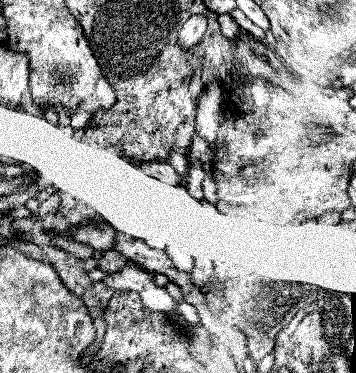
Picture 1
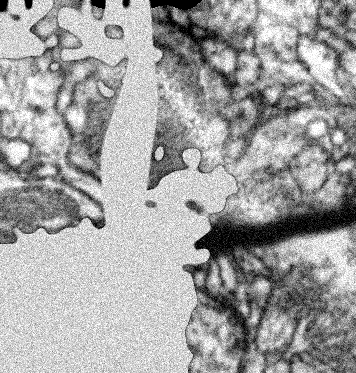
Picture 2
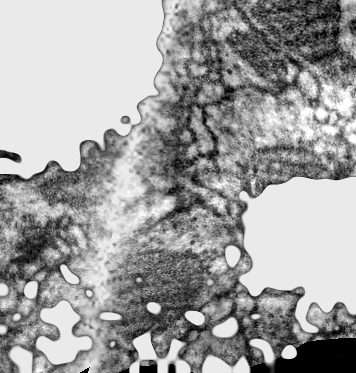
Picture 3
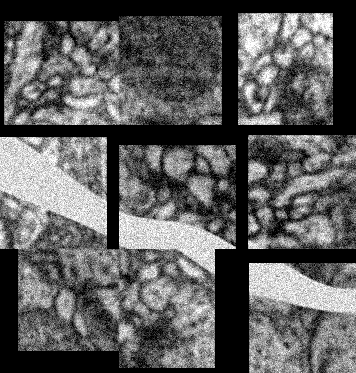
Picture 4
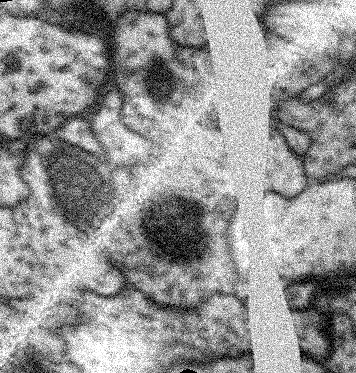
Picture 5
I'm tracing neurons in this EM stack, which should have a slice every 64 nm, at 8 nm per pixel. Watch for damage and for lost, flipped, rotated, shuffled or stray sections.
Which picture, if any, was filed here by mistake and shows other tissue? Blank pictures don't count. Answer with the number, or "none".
5

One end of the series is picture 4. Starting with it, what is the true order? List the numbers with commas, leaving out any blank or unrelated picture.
4, 3, 2, 1

